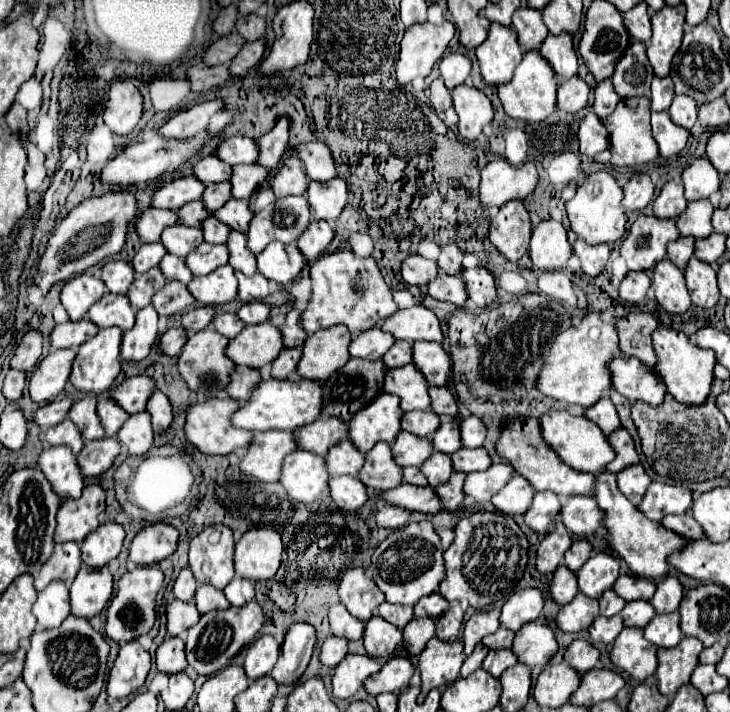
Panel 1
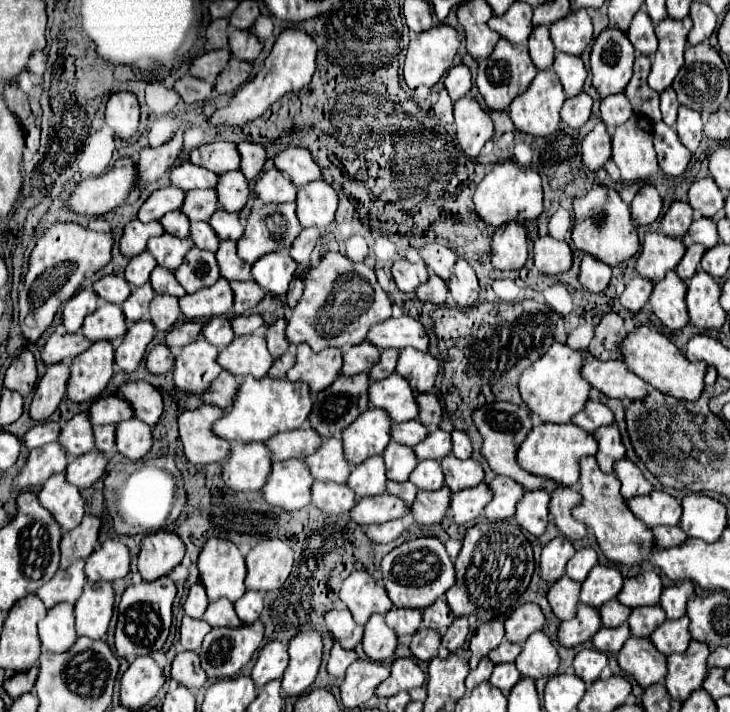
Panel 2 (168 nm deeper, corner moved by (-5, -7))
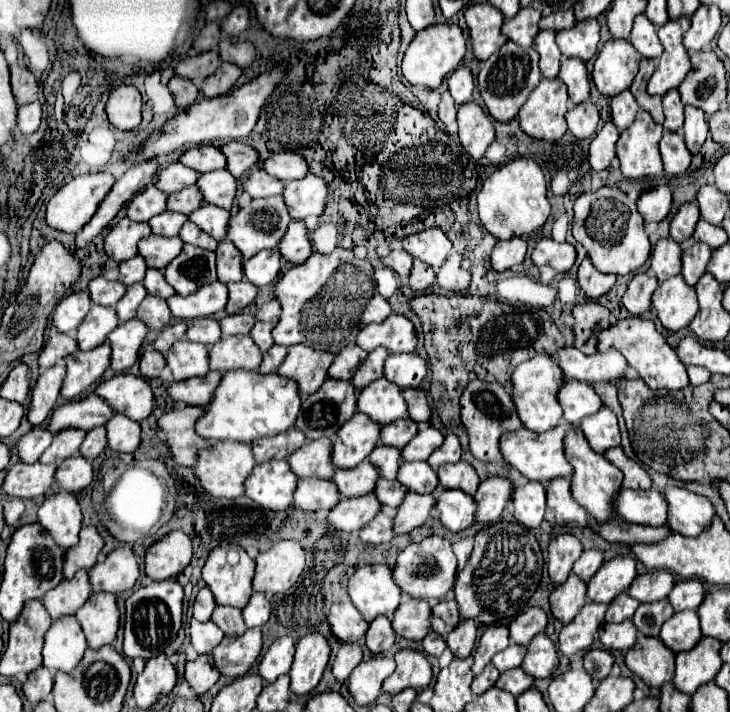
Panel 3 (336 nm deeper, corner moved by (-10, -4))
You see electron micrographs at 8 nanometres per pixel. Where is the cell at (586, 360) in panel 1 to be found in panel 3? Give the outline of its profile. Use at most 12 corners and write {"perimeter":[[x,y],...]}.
{"perimeter":[[548,353],[512,375],[518,417],[544,433],[562,419],[564,377]]}

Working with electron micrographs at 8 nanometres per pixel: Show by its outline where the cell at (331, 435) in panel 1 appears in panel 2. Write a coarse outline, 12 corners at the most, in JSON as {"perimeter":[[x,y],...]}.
{"perimeter":[[311,426],[267,440],[273,462],[305,458],[321,446]]}

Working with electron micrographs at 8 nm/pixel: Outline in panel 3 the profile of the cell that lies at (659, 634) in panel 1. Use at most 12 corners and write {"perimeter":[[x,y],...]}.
{"perimeter":[[696,611],[674,613],[660,629],[672,651],[700,641]]}

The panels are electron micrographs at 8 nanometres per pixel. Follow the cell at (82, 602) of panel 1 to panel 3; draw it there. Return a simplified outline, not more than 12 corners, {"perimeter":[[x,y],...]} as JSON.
{"perimeter":[[92,593],[76,613],[92,649],[112,643],[120,613],[114,593]]}

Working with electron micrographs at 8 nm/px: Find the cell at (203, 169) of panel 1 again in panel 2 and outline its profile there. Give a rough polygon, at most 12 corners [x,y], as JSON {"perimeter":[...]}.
{"perimeter":[[191,162],[173,168],[169,180],[187,192],[215,188],[219,178]]}

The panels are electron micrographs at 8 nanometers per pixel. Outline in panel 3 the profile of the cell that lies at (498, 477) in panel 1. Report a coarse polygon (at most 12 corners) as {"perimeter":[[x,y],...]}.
{"perimeter":[[460,489],[436,499],[440,521],[450,531],[474,523],[476,499]]}

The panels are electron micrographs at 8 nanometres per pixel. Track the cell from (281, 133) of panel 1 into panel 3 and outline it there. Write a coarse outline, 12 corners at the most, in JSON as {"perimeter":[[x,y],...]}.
{"perimeter":[[230,141],[220,149],[228,171],[240,179],[258,163],[258,151]]}

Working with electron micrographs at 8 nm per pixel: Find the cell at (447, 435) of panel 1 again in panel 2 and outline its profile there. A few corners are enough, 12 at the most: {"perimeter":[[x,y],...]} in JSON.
{"perimeter":[[443,430],[413,448],[417,460],[443,460],[451,452],[451,436]]}

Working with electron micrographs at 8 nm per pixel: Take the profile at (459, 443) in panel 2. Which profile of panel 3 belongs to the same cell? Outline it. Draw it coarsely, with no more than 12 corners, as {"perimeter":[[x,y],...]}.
{"perimeter":[[454,433],[430,455],[428,463],[438,469],[444,463],[456,463],[462,445]]}

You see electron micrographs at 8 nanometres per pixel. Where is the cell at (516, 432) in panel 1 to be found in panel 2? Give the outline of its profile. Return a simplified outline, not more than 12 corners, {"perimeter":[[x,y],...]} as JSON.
{"perimeter":[[491,402],[473,410],[489,468],[525,490],[549,482],[517,464],[531,430],[527,408]]}

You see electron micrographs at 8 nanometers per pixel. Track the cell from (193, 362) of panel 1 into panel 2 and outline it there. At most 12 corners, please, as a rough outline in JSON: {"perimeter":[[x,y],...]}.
{"perimeter":[[203,338],[181,348],[175,386],[205,392],[221,372],[219,350]]}

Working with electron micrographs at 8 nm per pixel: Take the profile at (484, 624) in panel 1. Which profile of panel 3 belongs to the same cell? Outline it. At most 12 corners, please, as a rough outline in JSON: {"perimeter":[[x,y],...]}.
{"perimeter":[[490,625],[474,651],[474,675],[510,645],[508,627]]}

